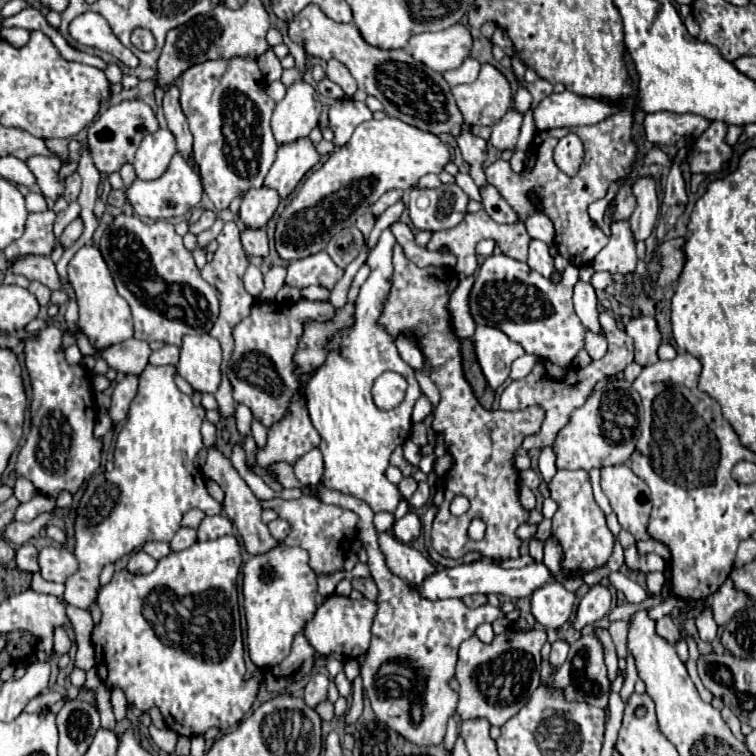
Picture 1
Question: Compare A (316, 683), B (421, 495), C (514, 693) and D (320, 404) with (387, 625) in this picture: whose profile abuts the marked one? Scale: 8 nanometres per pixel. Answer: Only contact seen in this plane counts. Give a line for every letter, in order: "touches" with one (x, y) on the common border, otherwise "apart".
A: apart
B: apart
C: touches (457, 654)
D: touches (349, 494)

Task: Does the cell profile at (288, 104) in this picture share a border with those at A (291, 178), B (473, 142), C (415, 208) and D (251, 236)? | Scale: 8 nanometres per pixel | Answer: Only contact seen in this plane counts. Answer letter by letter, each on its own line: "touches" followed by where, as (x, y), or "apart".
A: touches (294, 141)
B: apart
C: apart
D: apart

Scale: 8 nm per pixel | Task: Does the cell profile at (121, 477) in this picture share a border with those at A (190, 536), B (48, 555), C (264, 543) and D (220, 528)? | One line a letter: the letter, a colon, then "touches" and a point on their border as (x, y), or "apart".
A: touches (175, 534)
B: touches (76, 567)
C: touches (203, 474)
D: touches (215, 514)

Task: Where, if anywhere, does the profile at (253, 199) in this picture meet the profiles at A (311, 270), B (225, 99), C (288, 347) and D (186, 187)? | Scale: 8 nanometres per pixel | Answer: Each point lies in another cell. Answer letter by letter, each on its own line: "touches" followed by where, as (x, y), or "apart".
A: apart
B: touches (252, 189)
C: apart
D: apart

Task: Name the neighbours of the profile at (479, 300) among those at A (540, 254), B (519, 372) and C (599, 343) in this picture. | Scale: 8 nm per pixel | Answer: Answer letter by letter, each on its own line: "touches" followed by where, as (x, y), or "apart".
A: touches (536, 271)
B: touches (533, 353)
C: touches (584, 339)

